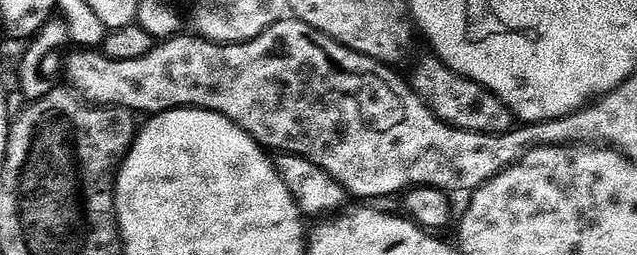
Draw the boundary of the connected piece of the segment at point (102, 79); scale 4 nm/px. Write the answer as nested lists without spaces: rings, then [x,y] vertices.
[[[287,18],[285,23],[277,23],[271,31],[266,31],[259,39],[251,43],[211,43],[209,39],[195,37],[186,39],[178,37],[173,41],[163,42],[157,46],[151,55],[136,61],[116,61],[110,59],[104,53],[97,54],[96,65],[92,67],[92,97],[89,102],[99,108],[124,107],[128,111],[141,113],[147,111],[150,117],[157,117],[168,111],[180,111],[183,107],[201,107],[203,111],[215,111],[224,117],[228,117],[240,129],[244,129],[256,142],[262,144],[263,148],[274,153],[285,153],[298,155],[301,159],[312,161],[320,165],[351,196],[362,199],[386,199],[389,195],[398,195],[401,191],[413,192],[415,189],[424,187],[435,187],[437,191],[455,193],[454,191],[467,191],[473,193],[480,187],[486,186],[490,180],[498,175],[498,167],[514,155],[510,151],[510,143],[494,143],[495,135],[477,135],[471,131],[461,131],[459,127],[449,127],[431,113],[430,108],[423,103],[409,82],[406,83],[397,75],[397,70],[391,69],[387,64],[378,63],[372,57],[356,53],[344,45],[340,45],[332,37],[312,29],[312,25],[299,21],[297,18]]]

